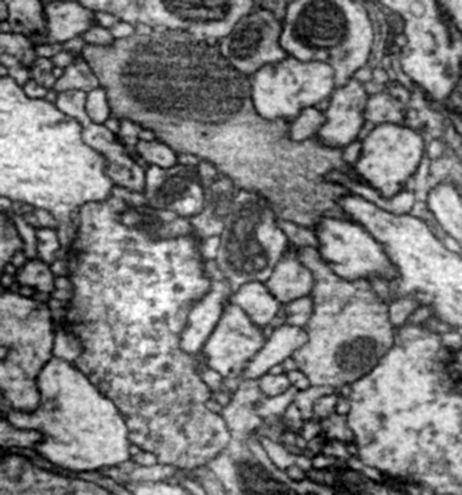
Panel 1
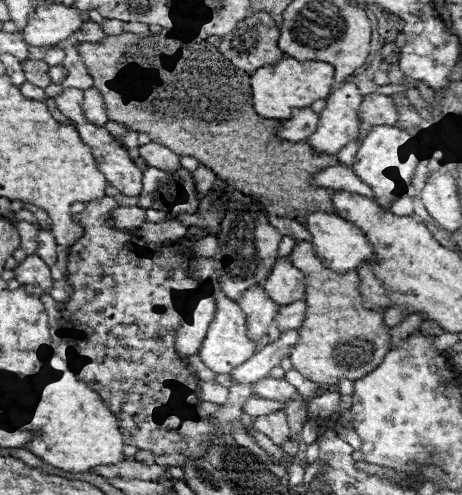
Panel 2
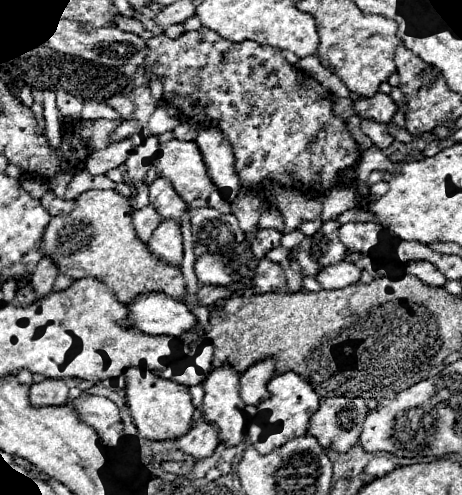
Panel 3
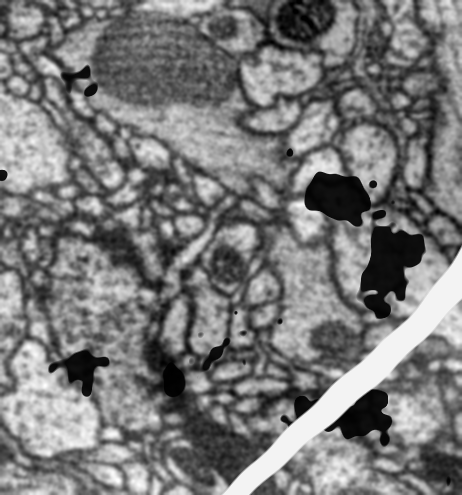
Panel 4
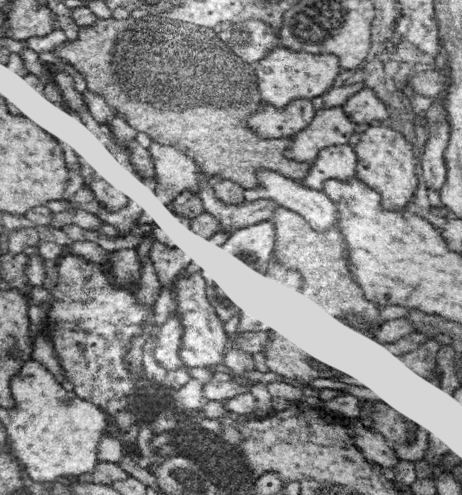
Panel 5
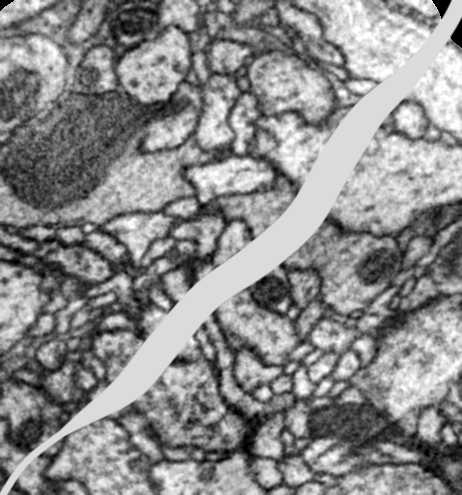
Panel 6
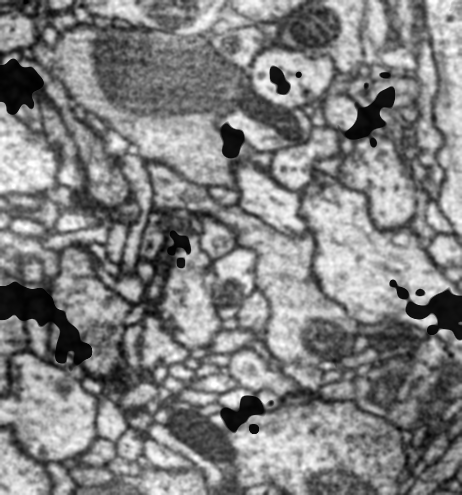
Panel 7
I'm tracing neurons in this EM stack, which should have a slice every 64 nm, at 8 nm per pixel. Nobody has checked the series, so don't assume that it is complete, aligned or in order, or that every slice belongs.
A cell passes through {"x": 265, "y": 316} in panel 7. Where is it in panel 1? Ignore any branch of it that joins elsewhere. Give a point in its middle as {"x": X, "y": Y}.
{"x": 290, "y": 282}

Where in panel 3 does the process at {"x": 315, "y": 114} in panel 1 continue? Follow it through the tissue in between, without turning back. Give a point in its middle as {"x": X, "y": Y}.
{"x": 252, "y": 380}

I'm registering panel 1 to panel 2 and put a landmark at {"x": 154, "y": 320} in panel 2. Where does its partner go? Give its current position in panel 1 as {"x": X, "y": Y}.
{"x": 154, "y": 320}

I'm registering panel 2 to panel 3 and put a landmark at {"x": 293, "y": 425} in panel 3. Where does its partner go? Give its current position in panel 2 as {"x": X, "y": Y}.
{"x": 289, "y": 69}

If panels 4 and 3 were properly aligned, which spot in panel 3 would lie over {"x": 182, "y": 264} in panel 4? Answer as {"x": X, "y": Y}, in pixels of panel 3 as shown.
{"x": 251, "y": 204}

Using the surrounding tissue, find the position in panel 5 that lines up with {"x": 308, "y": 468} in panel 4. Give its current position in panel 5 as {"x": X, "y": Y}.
{"x": 297, "y": 465}

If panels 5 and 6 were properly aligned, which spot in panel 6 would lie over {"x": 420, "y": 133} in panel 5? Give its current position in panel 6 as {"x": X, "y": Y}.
{"x": 293, "y": 37}

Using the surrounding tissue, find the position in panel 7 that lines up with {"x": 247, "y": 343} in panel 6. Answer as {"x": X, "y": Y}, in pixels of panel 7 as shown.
{"x": 180, "y": 315}

